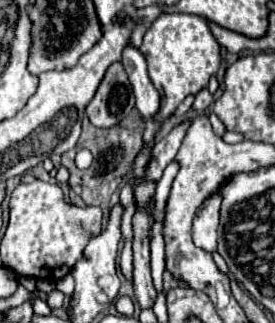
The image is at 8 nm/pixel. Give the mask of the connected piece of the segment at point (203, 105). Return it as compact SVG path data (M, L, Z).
M202 89L198 95L196 95L196 101L192 105L194 111L204 111L210 107L210 103L214 103L214 95L208 91L208 89Z

